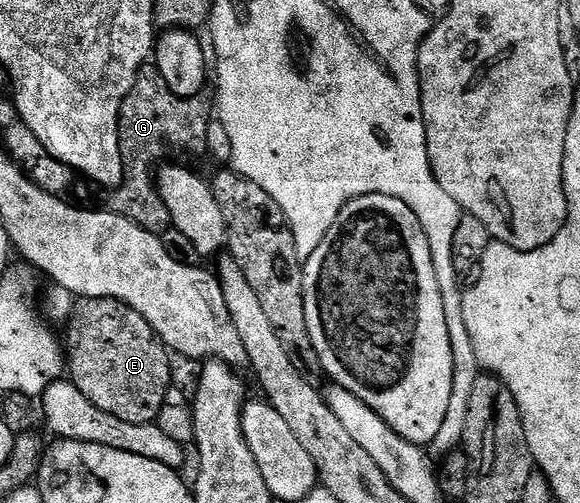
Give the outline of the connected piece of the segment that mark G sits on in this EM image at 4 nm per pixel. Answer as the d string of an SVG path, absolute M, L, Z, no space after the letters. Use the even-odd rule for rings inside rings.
M157 66L141 67L135 77L135 85L131 85L131 93L127 93L119 113L119 153L125 176L121 186L110 194L113 196L105 203L106 210L117 216L127 217L127 221L139 225L139 229L158 237L172 228L171 213L168 212L167 205L156 200L150 201L151 195L145 191L147 177L154 174L168 147L174 147L177 151L204 152L210 122L210 100L208 103L201 95L176 98L167 89L167 81L163 81Z

